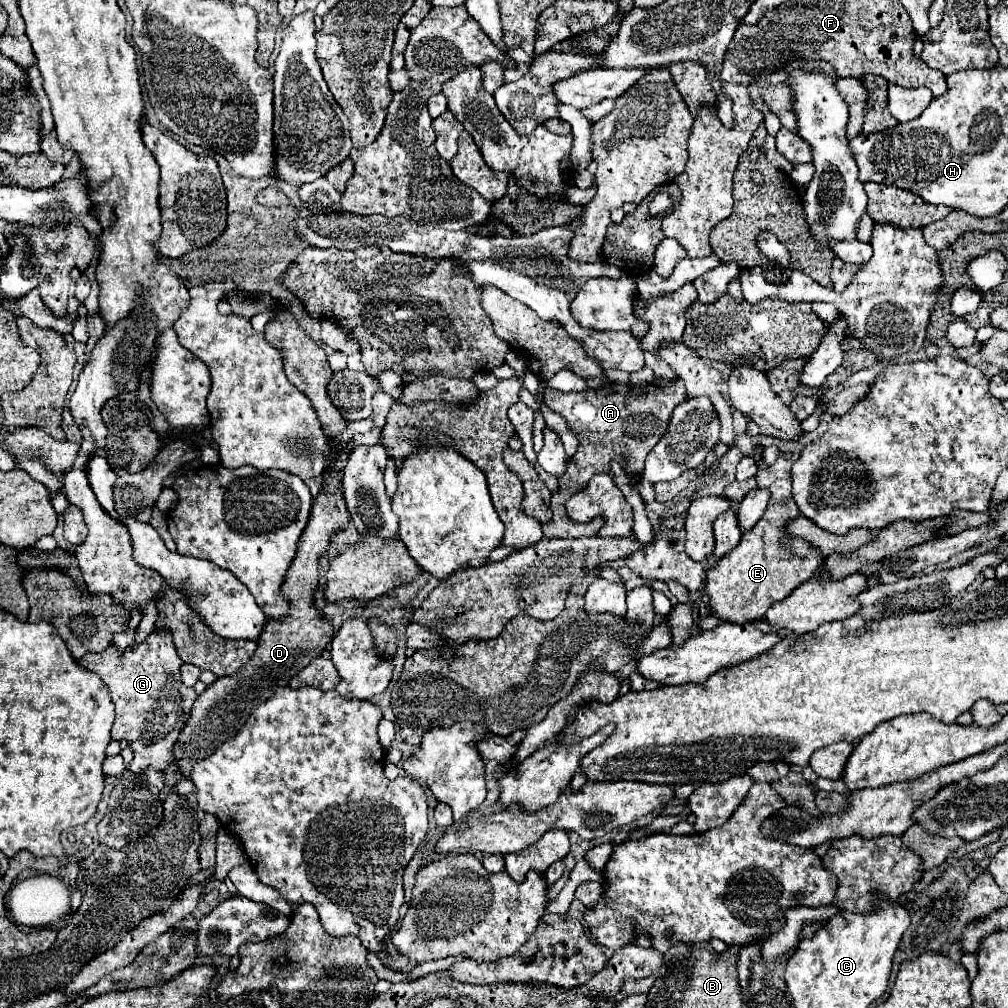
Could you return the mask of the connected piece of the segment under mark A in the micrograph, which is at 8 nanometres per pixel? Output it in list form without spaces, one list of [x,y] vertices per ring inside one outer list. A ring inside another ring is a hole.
[[[676,379],[670,387],[660,387],[656,383],[650,383],[650,385],[620,385],[620,383],[606,383],[602,385],[600,389],[586,389],[586,391],[580,391],[580,393],[562,393],[562,391],[556,391],[556,389],[546,389],[544,393],[544,401],[546,405],[562,415],[568,423],[568,427],[572,429],[572,433],[578,437],[580,441],[580,447],[578,447],[578,453],[570,459],[568,463],[568,469],[566,469],[566,475],[560,477],[560,491],[552,495],[552,519],[542,525],[544,529],[544,537],[548,539],[556,539],[556,537],[568,537],[568,539],[574,539],[574,537],[590,537],[590,535],[598,535],[598,529],[602,529],[604,525],[604,517],[596,517],[592,519],[590,523],[576,523],[572,521],[568,515],[566,515],[566,501],[568,497],[572,497],[572,493],[578,493],[580,489],[584,489],[584,485],[588,485],[588,481],[598,475],[598,473],[608,473],[612,475],[610,471],[610,463],[616,461],[620,463],[620,467],[626,471],[626,475],[630,479],[638,479],[644,471],[644,459],[648,455],[648,451],[652,451],[652,447],[662,439],[662,435],[666,433],[666,427],[668,427],[668,421],[672,417],[672,411],[676,405],[680,405],[682,401],[686,401],[686,389],[684,389],[684,383],[680,379]]]

